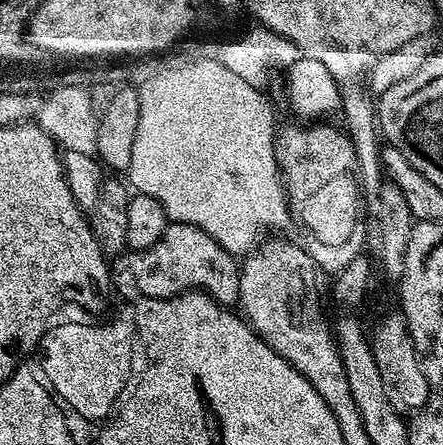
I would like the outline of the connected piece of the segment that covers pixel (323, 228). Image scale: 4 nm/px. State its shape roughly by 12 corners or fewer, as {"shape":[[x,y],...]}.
{"shape":[[293,122],[274,153],[291,217],[336,274],[363,251],[349,135]]}

